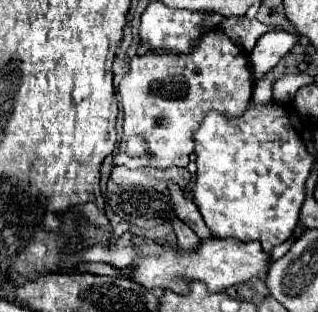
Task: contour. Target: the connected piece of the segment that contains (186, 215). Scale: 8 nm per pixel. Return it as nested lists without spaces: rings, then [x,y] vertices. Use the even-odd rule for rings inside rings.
[[[171,185],[171,187],[169,187],[169,193],[171,193],[171,201],[173,201],[173,211],[175,211],[175,215],[177,215],[181,221],[185,221],[201,239],[211,237],[211,233],[207,233],[207,225],[203,225],[201,213],[197,211],[195,203],[189,201],[189,199],[183,195],[181,187]]]

